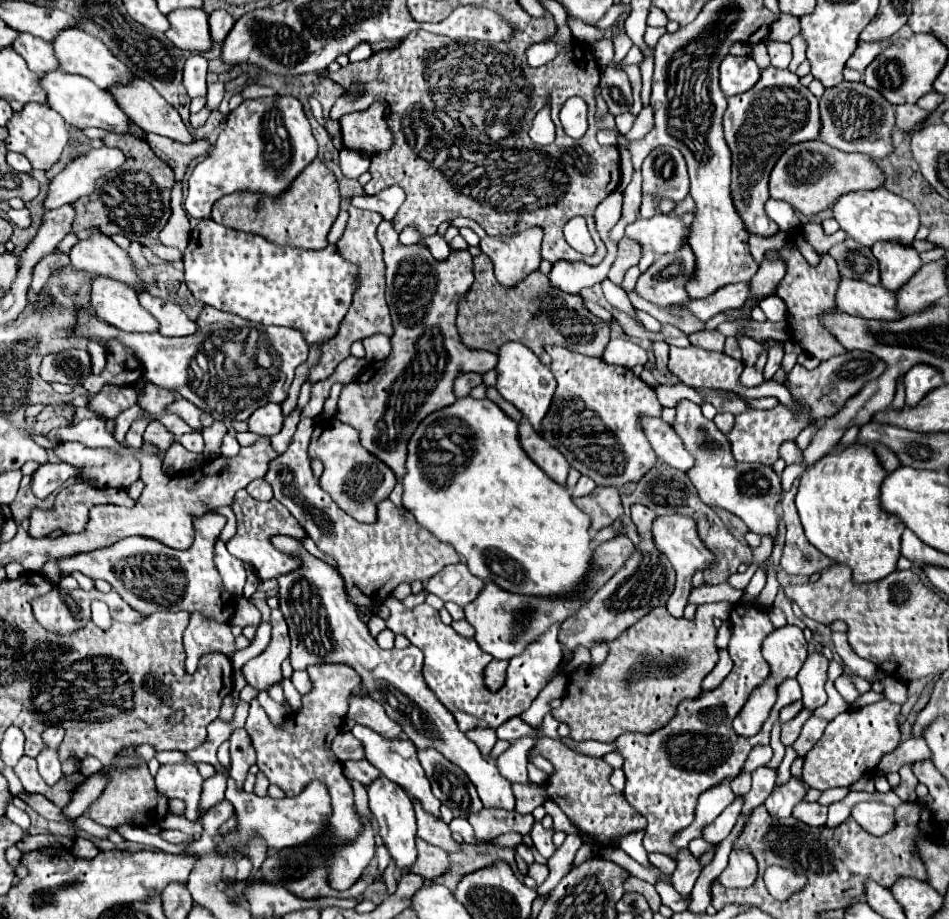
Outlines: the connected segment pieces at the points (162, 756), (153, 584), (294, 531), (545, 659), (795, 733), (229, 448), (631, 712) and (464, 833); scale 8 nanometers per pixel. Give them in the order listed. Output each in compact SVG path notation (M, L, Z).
M159 751L155 755L159 759L159 763L183 763L187 761L187 753L185 751Z
M205 513L195 517L195 541L193 547L185 551L165 547L155 539L129 537L121 539L113 547L105 547L105 551L89 551L85 555L57 559L57 565L61 575L81 571L91 579L107 581L121 595L121 599L143 617L159 611L197 611L201 615L209 615L209 619L229 623L233 615L233 597L223 589L221 577L213 565L213 543L223 527L225 517Z
M241 489L241 491L237 491L237 495L235 495L231 509L233 509L235 517L237 517L237 533L227 541L227 551L229 551L233 557L241 559L245 565L251 565L253 571L257 573L257 577L259 577L261 581L271 579L271 577L279 577L279 575L283 575L283 573L289 573L289 571L293 571L293 569L299 565L297 559L293 559L293 557L289 557L289 555L277 551L277 549L271 545L271 541L269 541L269 537L271 537L271 535L277 535L277 533L291 535L291 537L295 537L295 539L305 537L303 527L299 525L299 521L289 513L289 509L287 509L283 503L279 503L277 499L271 499L271 501L267 501L267 503L263 503L263 501L253 499L245 489Z
M393 595L385 601L385 605L391 609L389 619L385 621L387 627L395 635L405 635L411 645L419 647L425 655L423 665L423 679L429 685L429 689L435 693L435 697L453 713L459 715L459 729L463 733L477 729L477 727L491 727L497 729L507 719L521 715L529 709L533 699L539 695L539 691L549 683L551 673L557 669L557 663L561 663L561 647L557 641L559 625L553 625L545 635L541 635L535 643L531 643L521 655L513 657L507 667L507 679L505 685L499 691L489 691L483 683L483 671L491 661L491 655L481 651L475 639L465 639L451 625L445 625L439 619L439 613L429 605L419 605L415 609L405 609Z
M801 709L793 719L785 721L785 723L781 725L781 743L783 743L783 745L793 745L795 739L799 737L799 731L801 731L803 723L805 723L809 717L811 717L811 711L809 711L809 709Z
M227 435L225 439L223 439L223 447L221 447L221 455L225 455L227 459L231 459L231 457L235 457L237 455L237 451L241 449L241 445L237 443L237 439L235 437L231 437L231 435Z
M718 602L718 606L710 609L697 609L697 617L693 621L675 619L667 613L665 607L653 607L649 615L641 617L629 631L623 631L613 643L609 643L609 653L603 665L599 667L585 667L569 673L567 697L562 700L561 706L551 710L552 715L560 722L565 723L571 730L571 739L585 741L615 741L625 731L641 731L653 733L661 725L665 725L677 709L677 703L687 697L695 697L701 691L701 681L717 663L717 629L713 625L713 617L728 620L733 606L727 602Z
M453 819L453 821L449 823L449 829L451 829L453 833L459 833L467 843L477 845L477 839L473 839L473 829L471 829L471 825L469 825L467 819Z

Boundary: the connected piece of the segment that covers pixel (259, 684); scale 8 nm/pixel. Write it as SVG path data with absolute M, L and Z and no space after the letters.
M279 609L271 611L271 641L267 649L243 665L241 673L245 675L247 685L251 685L257 691L267 691L271 685L279 683L283 679L281 675L281 663L289 655L289 635L287 635L287 623Z

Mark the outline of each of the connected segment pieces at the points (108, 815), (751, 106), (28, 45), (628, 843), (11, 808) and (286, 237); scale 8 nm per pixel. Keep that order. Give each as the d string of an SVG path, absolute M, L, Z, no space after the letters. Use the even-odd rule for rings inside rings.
M123 747L113 757L113 763L109 767L103 767L99 773L95 773L95 775L107 777L107 785L105 785L103 793L87 809L87 817L91 817L95 823L105 825L105 827L119 827L125 823L133 825L133 827L149 827L155 823L163 823L163 819L167 815L169 799L157 791L155 779L147 769L147 761L141 761L139 765L133 765L133 767L123 765L123 761L131 759L133 755L135 755L135 747ZM115 763L119 763L121 767L115 769L113 767Z
M767 67L761 71L759 83L749 91L729 97L727 111L723 115L725 141L733 155L731 169L731 197L745 229L751 235L773 237L779 227L773 223L763 205L769 199L769 173L781 153L793 143L811 141L819 137L819 99L799 83L799 77L787 69Z
M21 31L21 33L17 33L17 39L13 41L13 49L27 61L29 69L37 75L59 69L51 43L45 43L43 39L37 39L37 37Z
M637 831L637 833L627 835L627 837L621 839L621 849L623 849L629 857L633 857L637 863L641 863L641 865L647 867L647 863L649 863L649 861L647 861L647 851L643 849L641 839L643 839L643 831Z
M7 803L7 815L9 815L9 819L11 819L13 823L17 823L19 827L25 827L25 829L31 827L31 819L29 819L29 815L27 815L25 811L17 809L13 803Z
M313 159L297 179L281 195L263 195L251 191L229 193L213 205L211 219L239 231L257 233L275 245L293 245L303 249L327 247L327 233L339 215L339 187L335 175L319 161Z

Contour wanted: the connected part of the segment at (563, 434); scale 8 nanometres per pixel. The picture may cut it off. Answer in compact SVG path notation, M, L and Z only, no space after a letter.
M545 347L545 351L551 355L557 391L549 415L541 421L541 435L565 455L571 467L591 477L597 485L621 487L629 481L639 481L657 461L637 421L639 413L661 413L661 403L653 387L635 377L627 367L609 365L603 359L563 347Z

